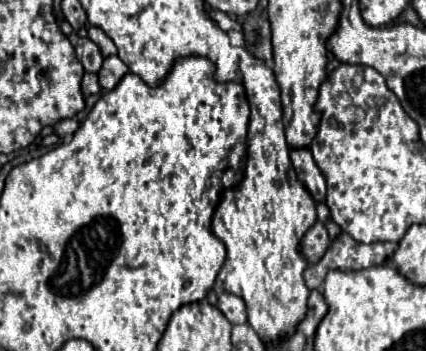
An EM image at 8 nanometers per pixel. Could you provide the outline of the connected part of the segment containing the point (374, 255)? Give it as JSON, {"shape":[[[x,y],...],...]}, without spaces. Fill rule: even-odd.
{"shape":[[[341,232],[335,240],[331,240],[327,252],[321,256],[319,262],[305,268],[303,278],[307,288],[315,290],[321,288],[323,278],[329,270],[363,270],[371,266],[385,264],[397,244],[395,242],[373,242],[373,244],[361,244],[355,242],[347,232]]]}

